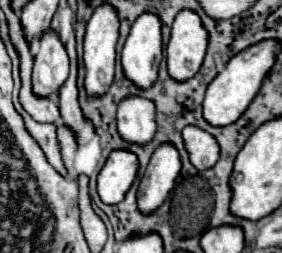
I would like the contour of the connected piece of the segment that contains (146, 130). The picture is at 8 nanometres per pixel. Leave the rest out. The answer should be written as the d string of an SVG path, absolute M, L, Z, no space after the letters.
M143 96L123 98L117 110L117 130L127 142L149 142L157 130L153 100Z

